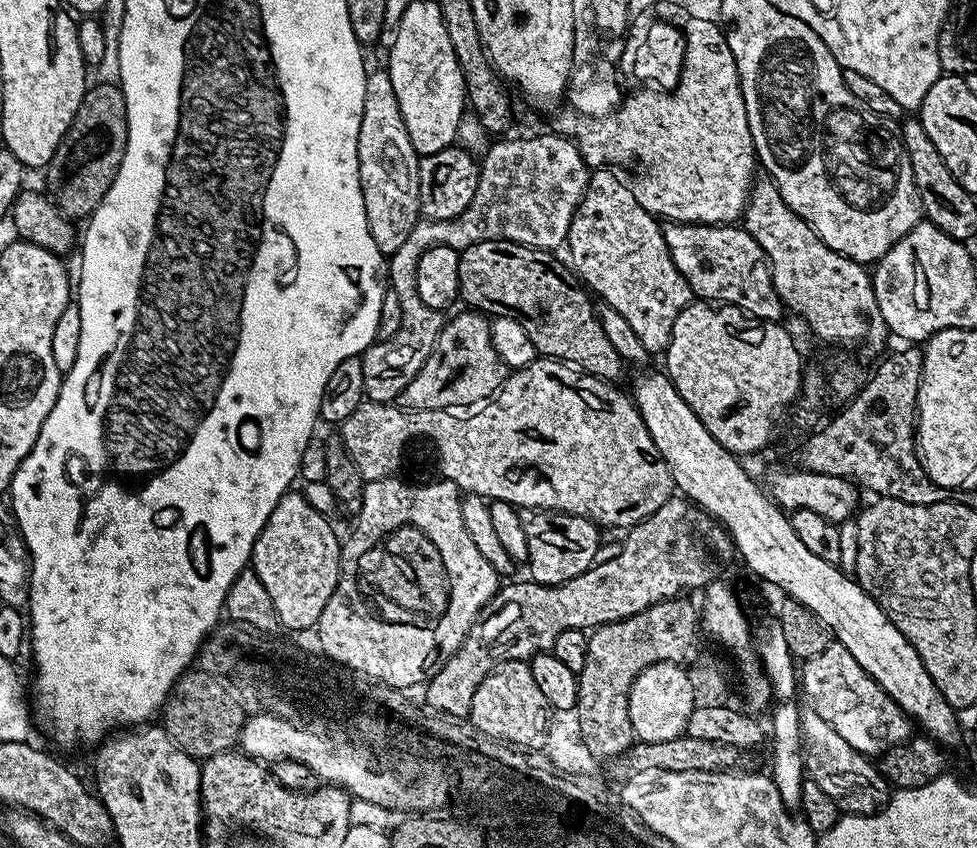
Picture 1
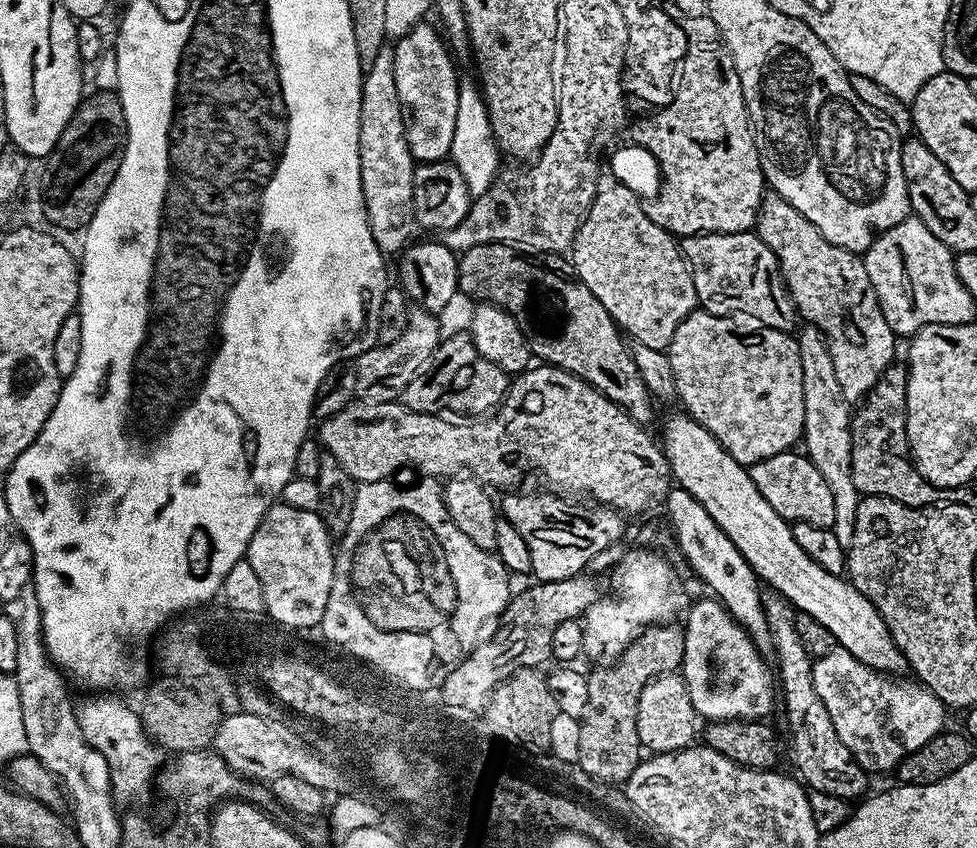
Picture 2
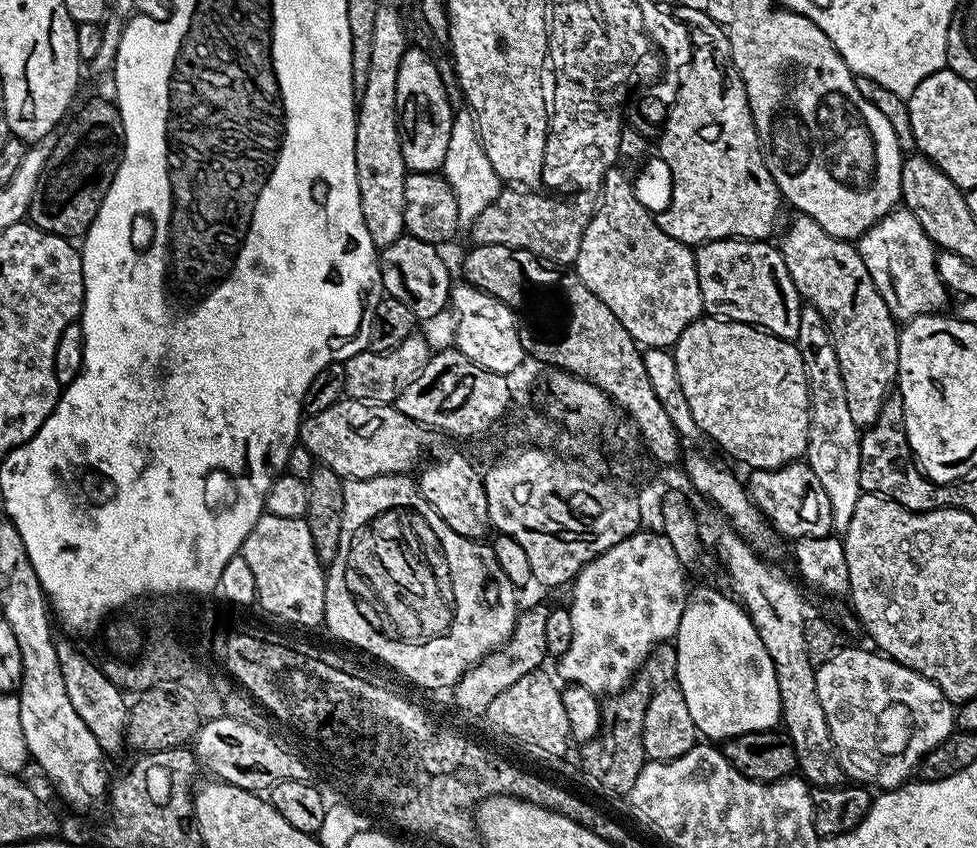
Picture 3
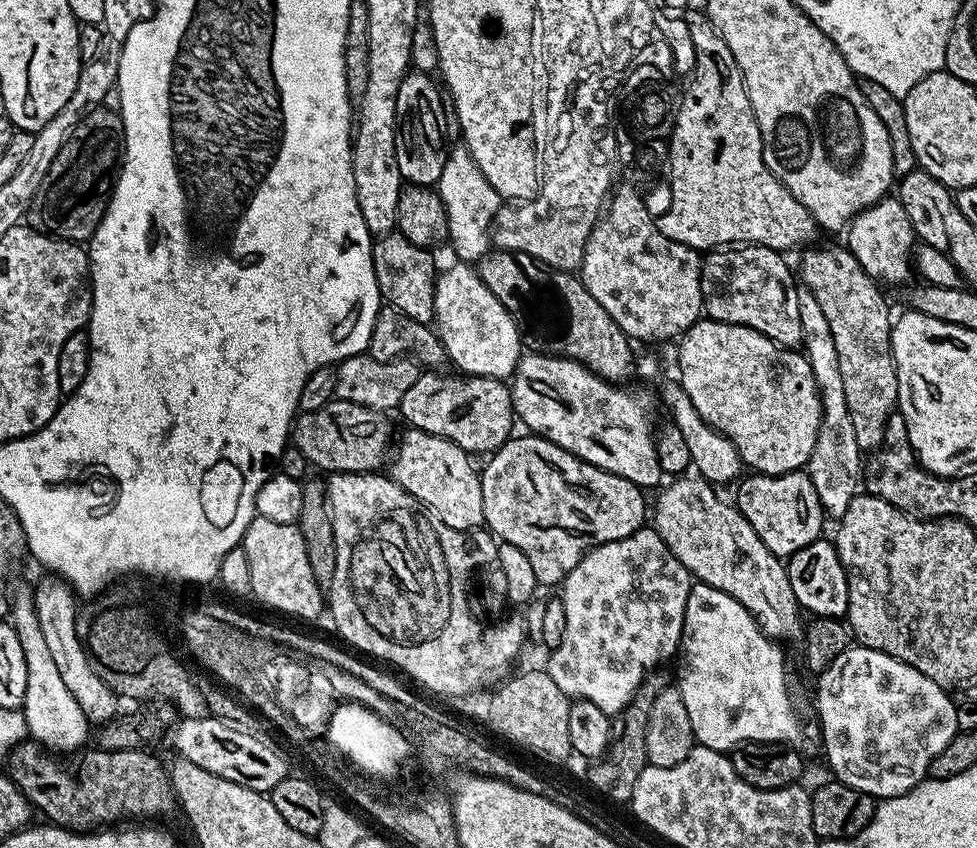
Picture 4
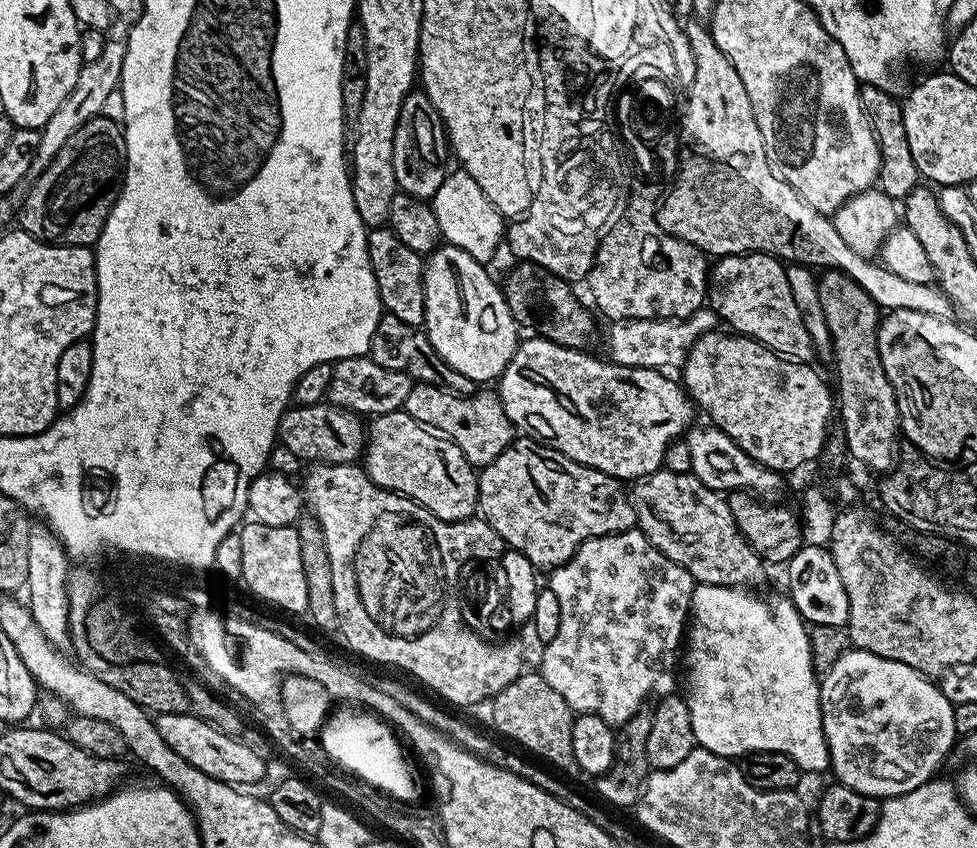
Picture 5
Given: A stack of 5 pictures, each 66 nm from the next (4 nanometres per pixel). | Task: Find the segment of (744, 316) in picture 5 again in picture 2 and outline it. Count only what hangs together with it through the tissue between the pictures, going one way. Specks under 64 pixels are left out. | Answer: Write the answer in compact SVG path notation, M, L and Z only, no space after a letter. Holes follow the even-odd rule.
M755 231L746 232L698 232L695 236L686 236L679 241L680 250L684 253L684 261L688 263L690 274L694 278L694 290L699 307L715 316L731 316L739 314L758 318L766 326L786 333L797 327L798 313L792 295L784 287L784 275L780 273L780 264L776 256L762 242Z

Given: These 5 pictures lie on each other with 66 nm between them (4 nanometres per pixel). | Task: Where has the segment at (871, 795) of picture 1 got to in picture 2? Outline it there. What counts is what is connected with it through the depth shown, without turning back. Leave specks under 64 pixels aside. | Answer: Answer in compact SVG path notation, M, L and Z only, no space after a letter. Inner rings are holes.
M765 591L763 598L766 622L772 630L774 657L776 656L776 664L780 667L778 688L779 691L780 688L784 691L784 714L788 722L788 736L792 739L792 760L800 771L799 779L813 792L834 794L849 802L859 801L869 791L870 776L857 762L852 751L844 745L842 738L838 738L838 730L834 730L834 722L830 722L830 714L826 714L826 706L822 706L818 690L814 690L814 661L806 654L802 640L798 638L797 613L777 592Z

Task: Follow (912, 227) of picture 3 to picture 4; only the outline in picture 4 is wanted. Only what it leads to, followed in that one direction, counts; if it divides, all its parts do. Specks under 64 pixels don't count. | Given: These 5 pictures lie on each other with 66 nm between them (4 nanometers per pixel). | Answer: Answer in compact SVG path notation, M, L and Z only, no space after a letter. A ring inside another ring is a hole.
M885 198L883 200L879 200L879 202L877 202L873 208L867 208L865 212L861 212L859 216L853 216L850 223L847 225L846 233L847 232L848 241L846 241L846 247L848 251L854 254L854 258L858 258L858 262L866 270L866 274L870 274L873 280L879 282L881 285L887 286L887 284L900 284L904 279L907 278L908 268L910 272L910 265L914 260L914 243L912 244L912 240L914 241L914 233L912 230L912 223L910 222L910 218L906 214L906 210L902 206L902 202L899 198Z

